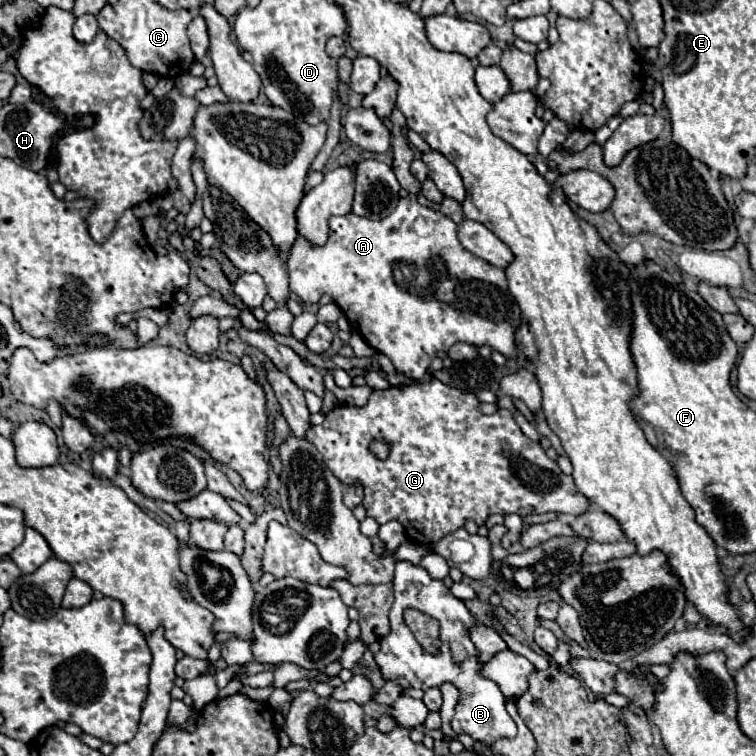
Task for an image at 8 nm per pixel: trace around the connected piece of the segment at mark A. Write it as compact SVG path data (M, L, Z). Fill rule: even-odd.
M415 194L401 198L397 208L383 220L361 218L353 212L333 216L329 220L327 244L313 248L299 236L291 248L287 266L291 292L307 304L319 302L323 294L329 294L351 320L353 330L357 330L377 352L387 354L395 370L409 378L421 380L431 366L431 358L457 342L491 346L505 358L517 356L515 330L521 324L521 310L507 288L505 272L469 256L459 244L457 224L441 212L421 206Z

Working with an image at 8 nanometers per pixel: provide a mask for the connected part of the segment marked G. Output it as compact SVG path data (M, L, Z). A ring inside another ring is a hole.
M435 378L403 388L391 386L373 390L365 406L339 404L325 416L323 424L309 428L307 440L321 452L323 462L337 480L347 486L363 486L367 516L375 518L379 524L399 520L407 540L421 546L435 544L445 534L463 528L467 520L481 526L491 514L527 516L535 510L537 514L555 512L579 516L589 508L589 500L577 492L573 478L565 476L555 460L547 458L539 442L529 440L521 432L509 410L499 410L491 416L483 414L475 394L453 390ZM373 440L381 440L389 446L385 460L375 458L369 450Z

